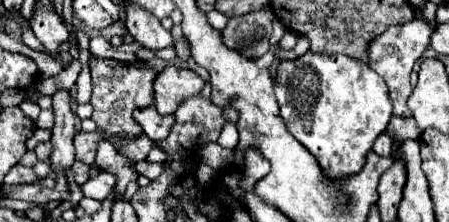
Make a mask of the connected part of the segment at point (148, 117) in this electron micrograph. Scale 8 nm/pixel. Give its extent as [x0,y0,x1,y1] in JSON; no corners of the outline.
[133,107,173,141]

